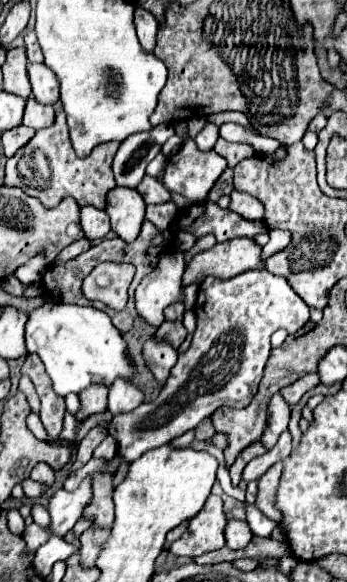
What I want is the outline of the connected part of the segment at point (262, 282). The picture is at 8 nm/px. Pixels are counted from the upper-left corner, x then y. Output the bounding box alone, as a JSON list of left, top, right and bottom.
[108,269,310,461]

